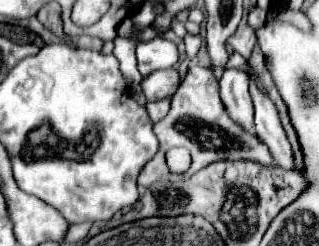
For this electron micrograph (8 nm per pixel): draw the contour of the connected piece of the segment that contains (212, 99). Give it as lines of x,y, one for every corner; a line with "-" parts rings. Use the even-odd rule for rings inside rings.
192,66
188,70
188,76
184,78
184,82
180,84
178,92
172,98
170,112
154,124
154,134
156,134
160,146
158,146
158,152
154,154
154,158
144,164
144,168
138,176
140,188
146,188
146,186
154,184
156,180
170,180
170,182
184,180
184,178
192,176
194,172
198,172
200,168
204,168
204,164
210,164
212,160
222,160
222,158
256,160
266,166
274,164
272,154
266,148
266,144
262,144
254,136
248,136
238,124
232,124
232,120
228,120
228,116
224,116
224,106
220,104
220,96
218,96
218,82
204,66
-
176,146
188,148
188,152
192,156
190,168
182,174
170,172
170,168
166,166
166,160
164,160
164,154

